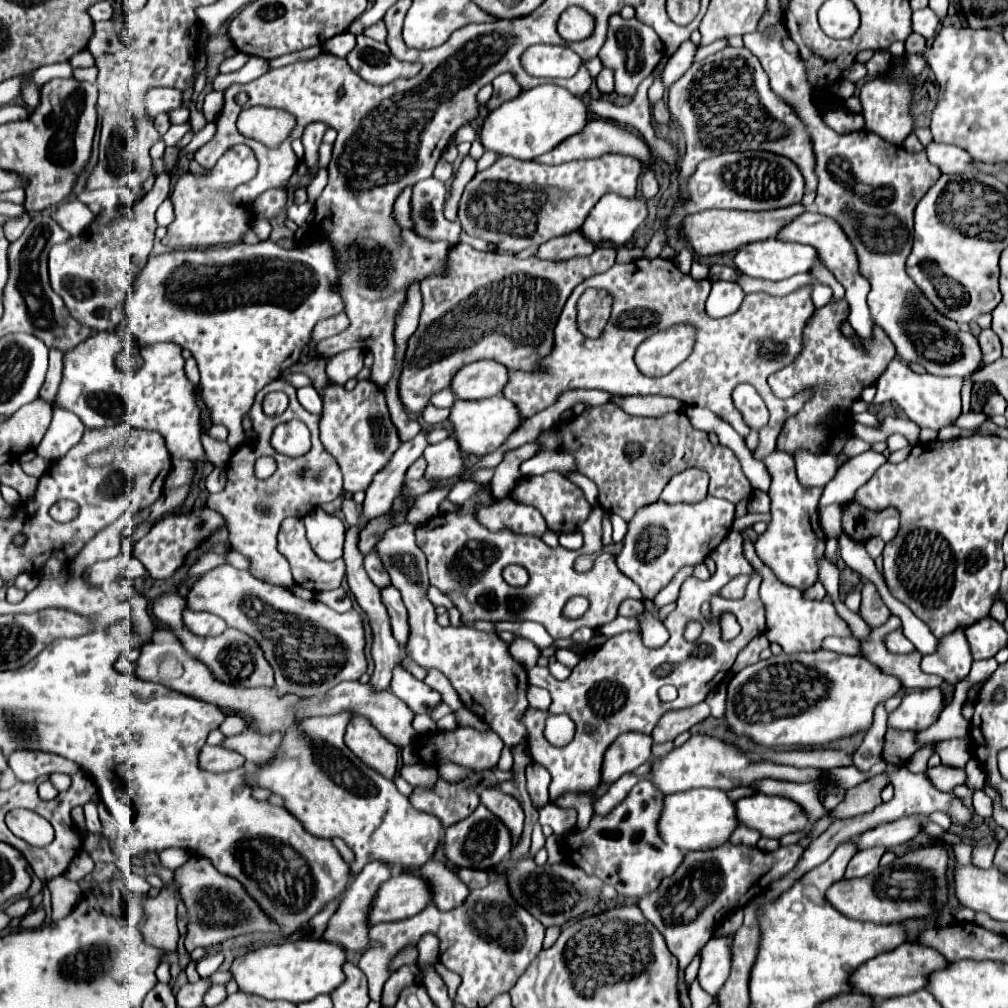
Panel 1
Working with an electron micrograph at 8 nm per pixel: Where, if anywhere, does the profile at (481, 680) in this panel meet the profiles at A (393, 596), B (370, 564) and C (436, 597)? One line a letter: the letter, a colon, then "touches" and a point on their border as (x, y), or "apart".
A: touches (406, 611)
B: touches (383, 565)
C: touches (430, 599)

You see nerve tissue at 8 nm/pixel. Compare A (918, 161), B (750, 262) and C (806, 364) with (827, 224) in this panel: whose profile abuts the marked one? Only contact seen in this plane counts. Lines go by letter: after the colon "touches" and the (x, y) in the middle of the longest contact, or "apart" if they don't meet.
A: touches (856, 260)
B: touches (800, 243)
C: touches (846, 308)

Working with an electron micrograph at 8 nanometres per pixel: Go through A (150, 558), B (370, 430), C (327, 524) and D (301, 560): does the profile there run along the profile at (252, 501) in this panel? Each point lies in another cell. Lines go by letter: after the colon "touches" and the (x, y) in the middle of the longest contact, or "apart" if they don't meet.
A: touches (215, 512)
B: touches (331, 455)
C: touches (311, 510)
D: touches (279, 529)

